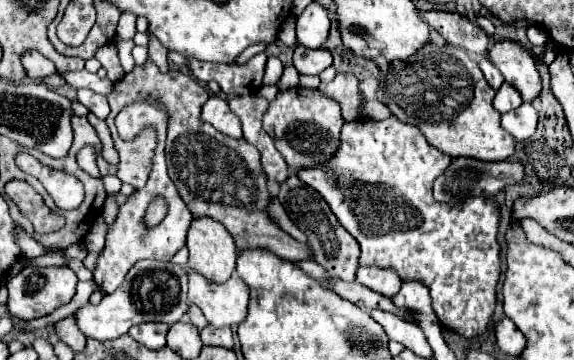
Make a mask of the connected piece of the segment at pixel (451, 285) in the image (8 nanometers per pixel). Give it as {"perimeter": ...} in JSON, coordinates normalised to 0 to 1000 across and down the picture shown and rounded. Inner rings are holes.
{"perimeter":[[[692,325],[671,336],[622,331],[598,347],[591,414],[577,447],[542,469],[521,469],[517,492],[563,542],[591,619],[622,664],[629,681],[625,736],[681,742],[702,781],[737,781],[751,803],[754,858],[765,892],[800,931],[824,942],[848,914],[862,858],[862,797],[873,753],[866,675],[869,569],[862,553],[841,544],[819,547],[807,564],[761,564],[751,519],[782,453],[786,436],[744,397],[740,375],[723,347],[702,342]]]}

